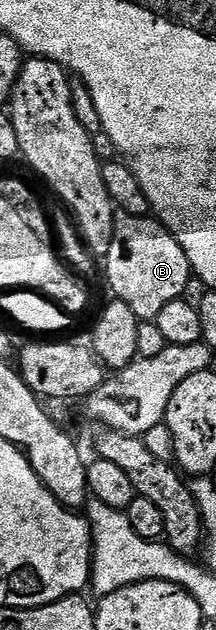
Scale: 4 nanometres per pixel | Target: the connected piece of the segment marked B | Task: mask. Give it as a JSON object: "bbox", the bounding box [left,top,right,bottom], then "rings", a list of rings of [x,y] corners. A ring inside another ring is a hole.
{"bbox":[103,216,191,320],"rings":[[[121,216],[113,223],[111,248],[103,259],[105,278],[113,289],[112,297],[127,304],[138,320],[155,320],[171,300],[182,297],[191,277],[189,261],[183,248],[156,217]]]}

